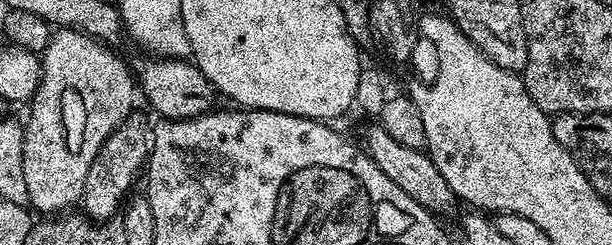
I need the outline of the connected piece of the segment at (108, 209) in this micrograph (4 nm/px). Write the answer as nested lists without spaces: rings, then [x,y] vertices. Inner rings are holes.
[[[135,122],[121,124],[105,141],[97,157],[93,157],[93,165],[89,165],[89,173],[83,182],[81,211],[96,223],[106,223],[116,216],[121,204],[128,198],[127,190],[134,185],[138,175],[140,178],[144,170],[149,154],[149,131]]]

